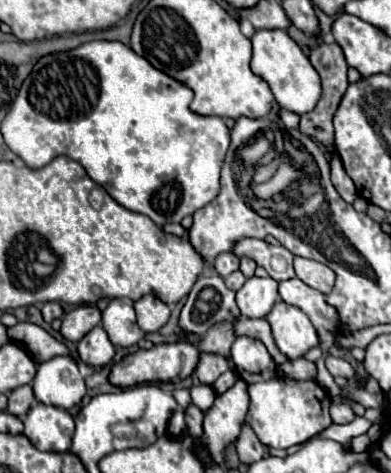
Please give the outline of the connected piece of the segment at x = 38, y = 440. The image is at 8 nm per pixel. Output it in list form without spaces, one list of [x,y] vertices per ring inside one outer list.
[[[36,403],[24,417],[24,435],[40,451],[70,451],[74,419],[54,405]]]

